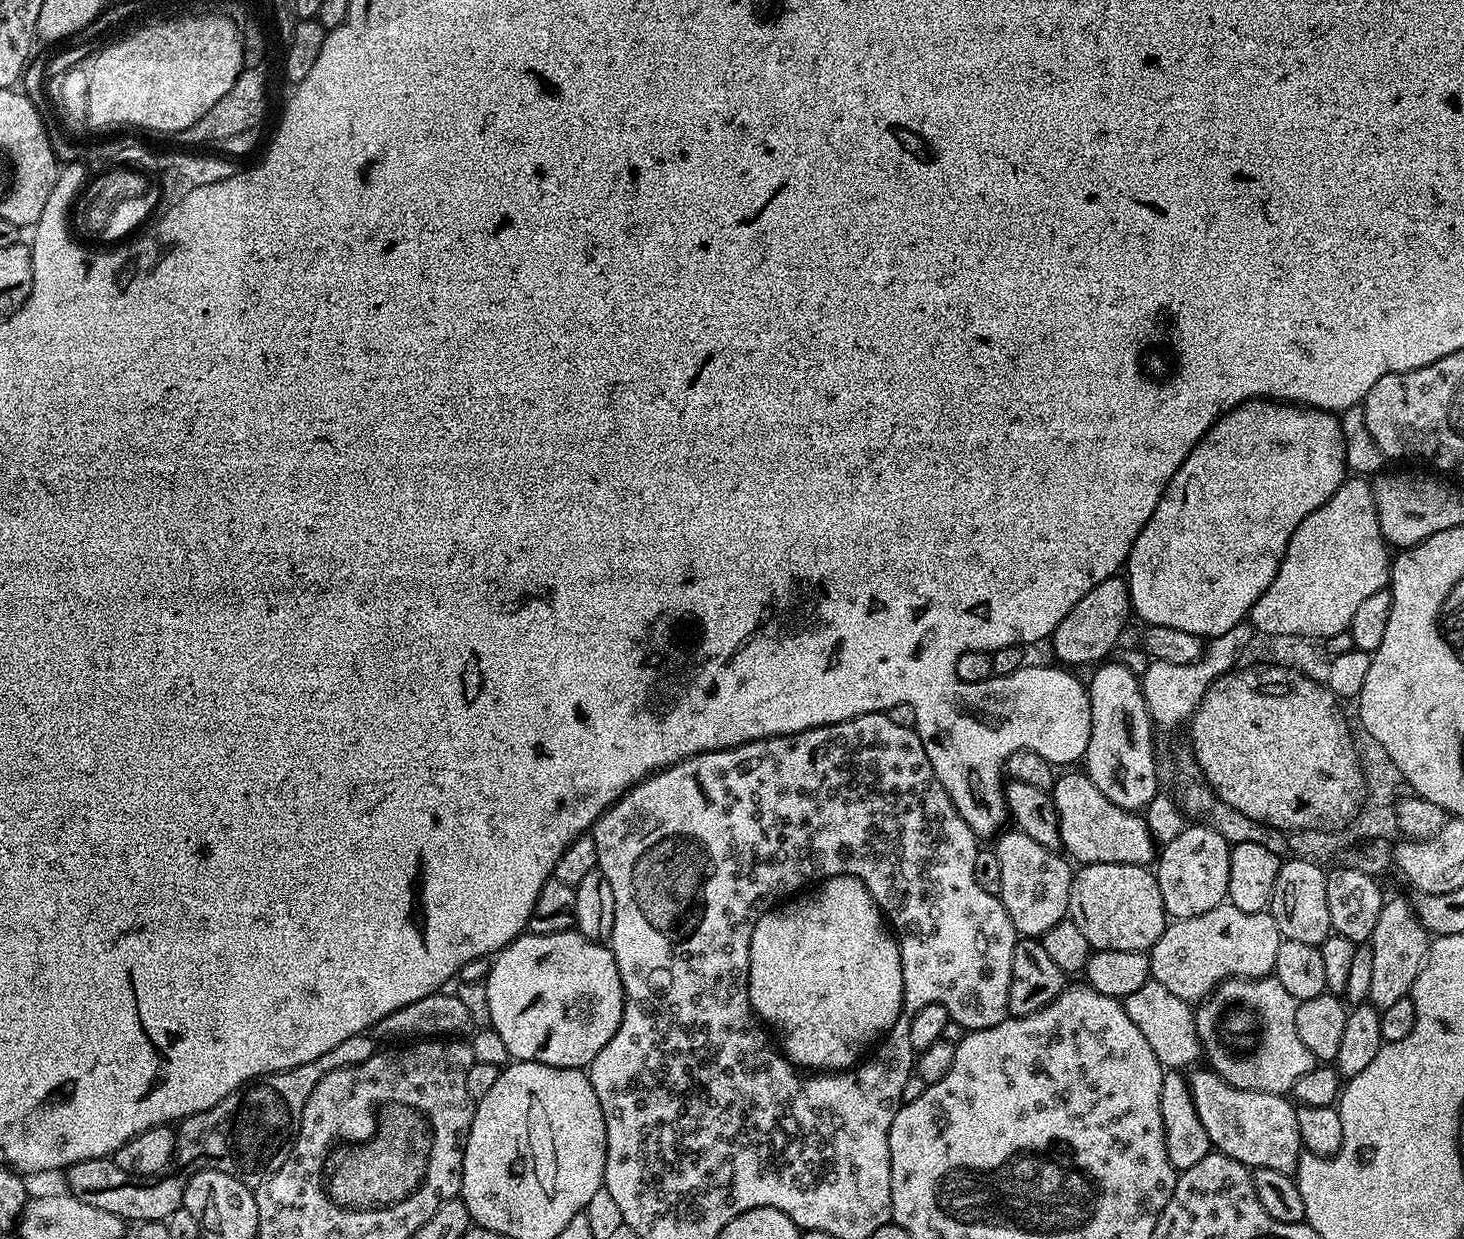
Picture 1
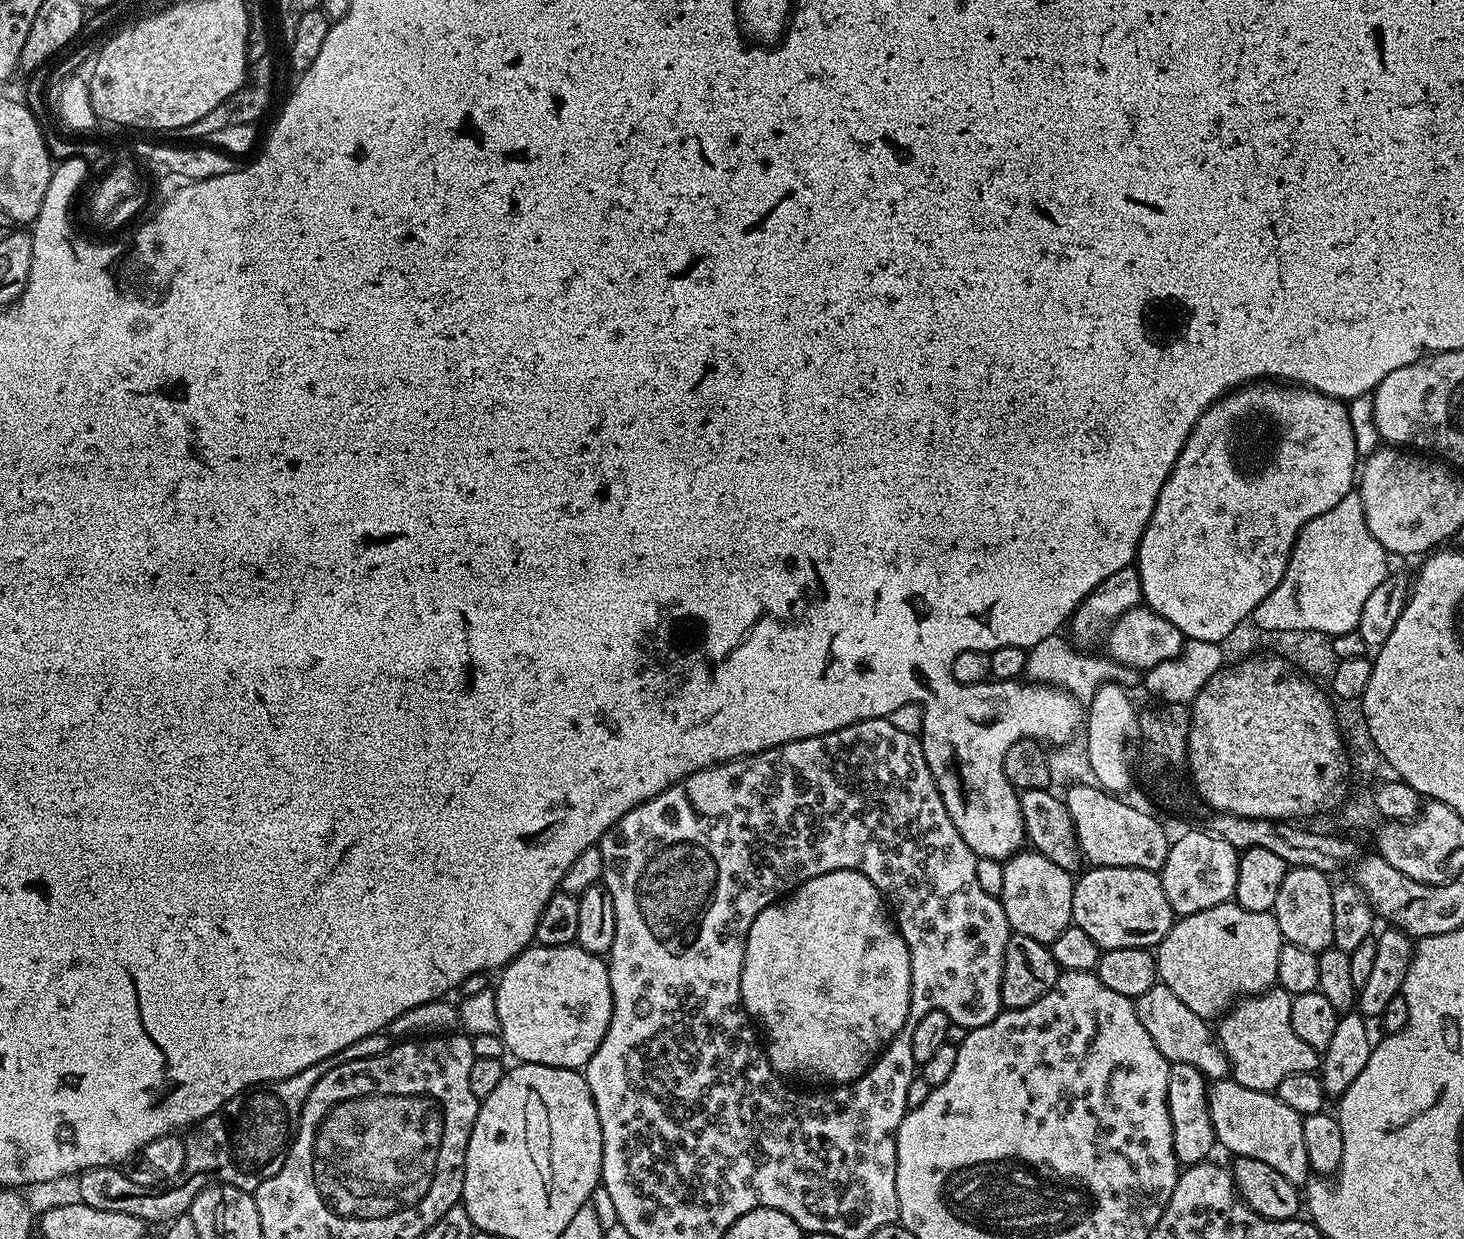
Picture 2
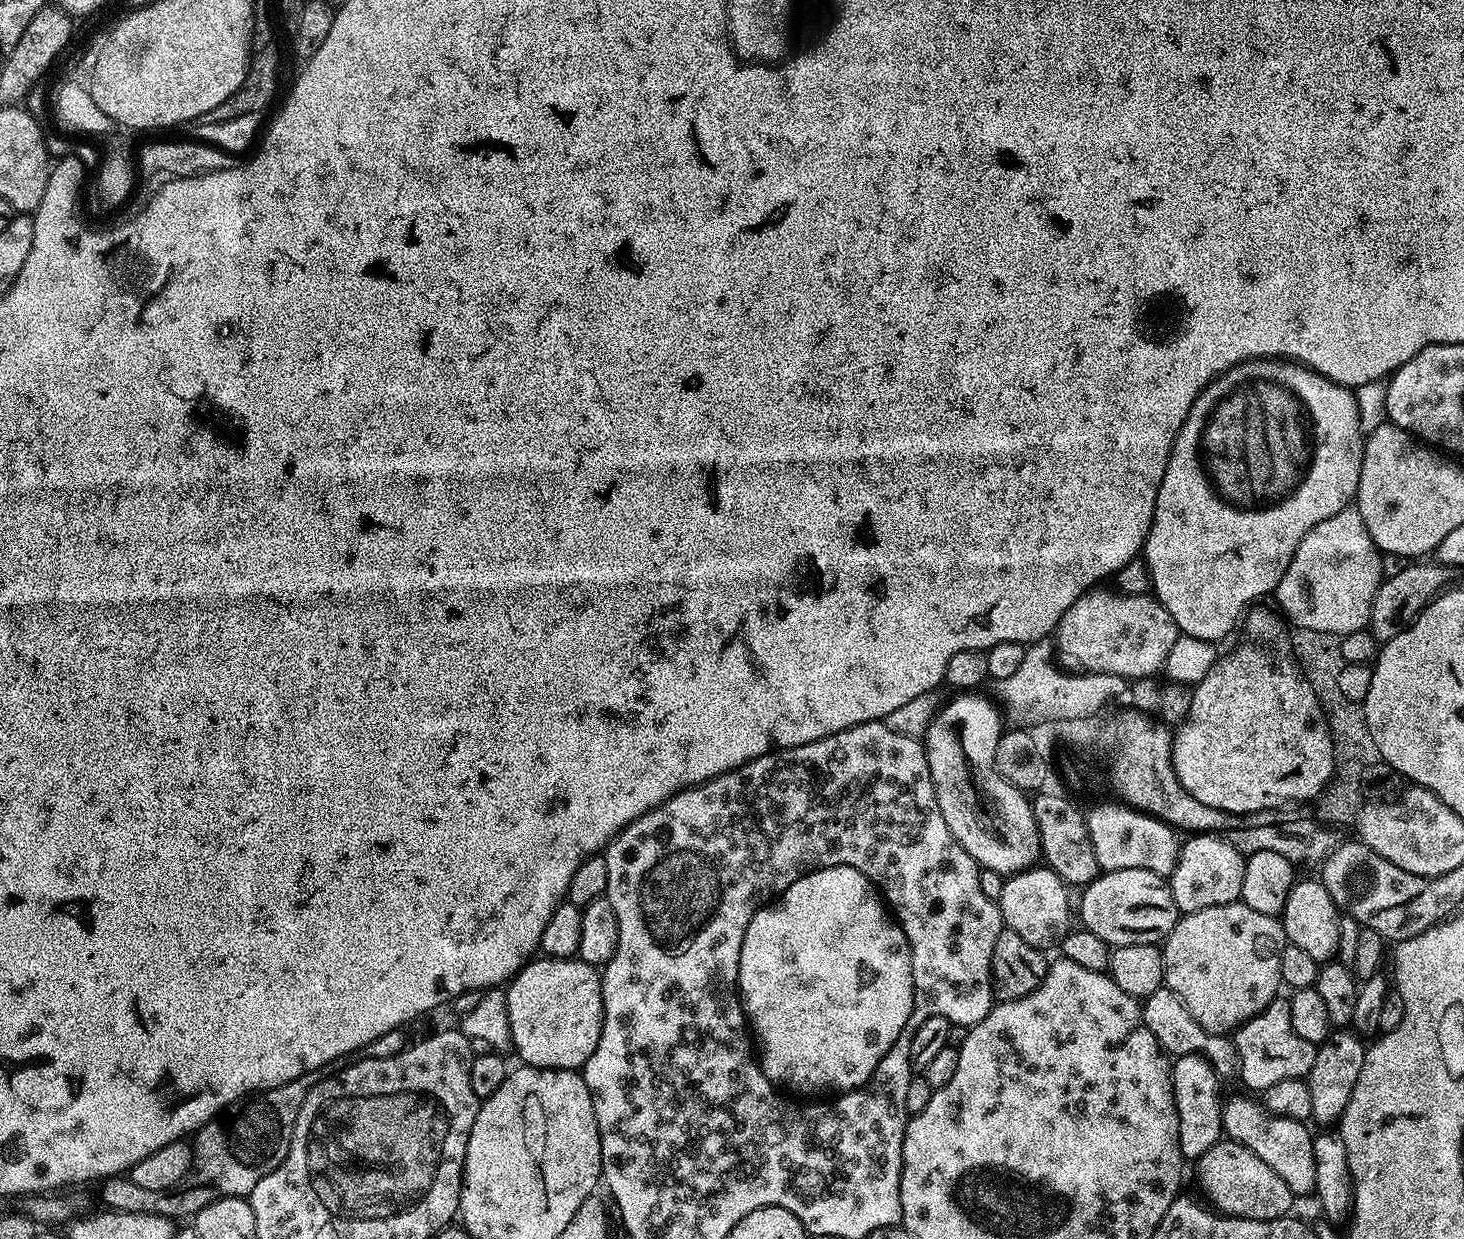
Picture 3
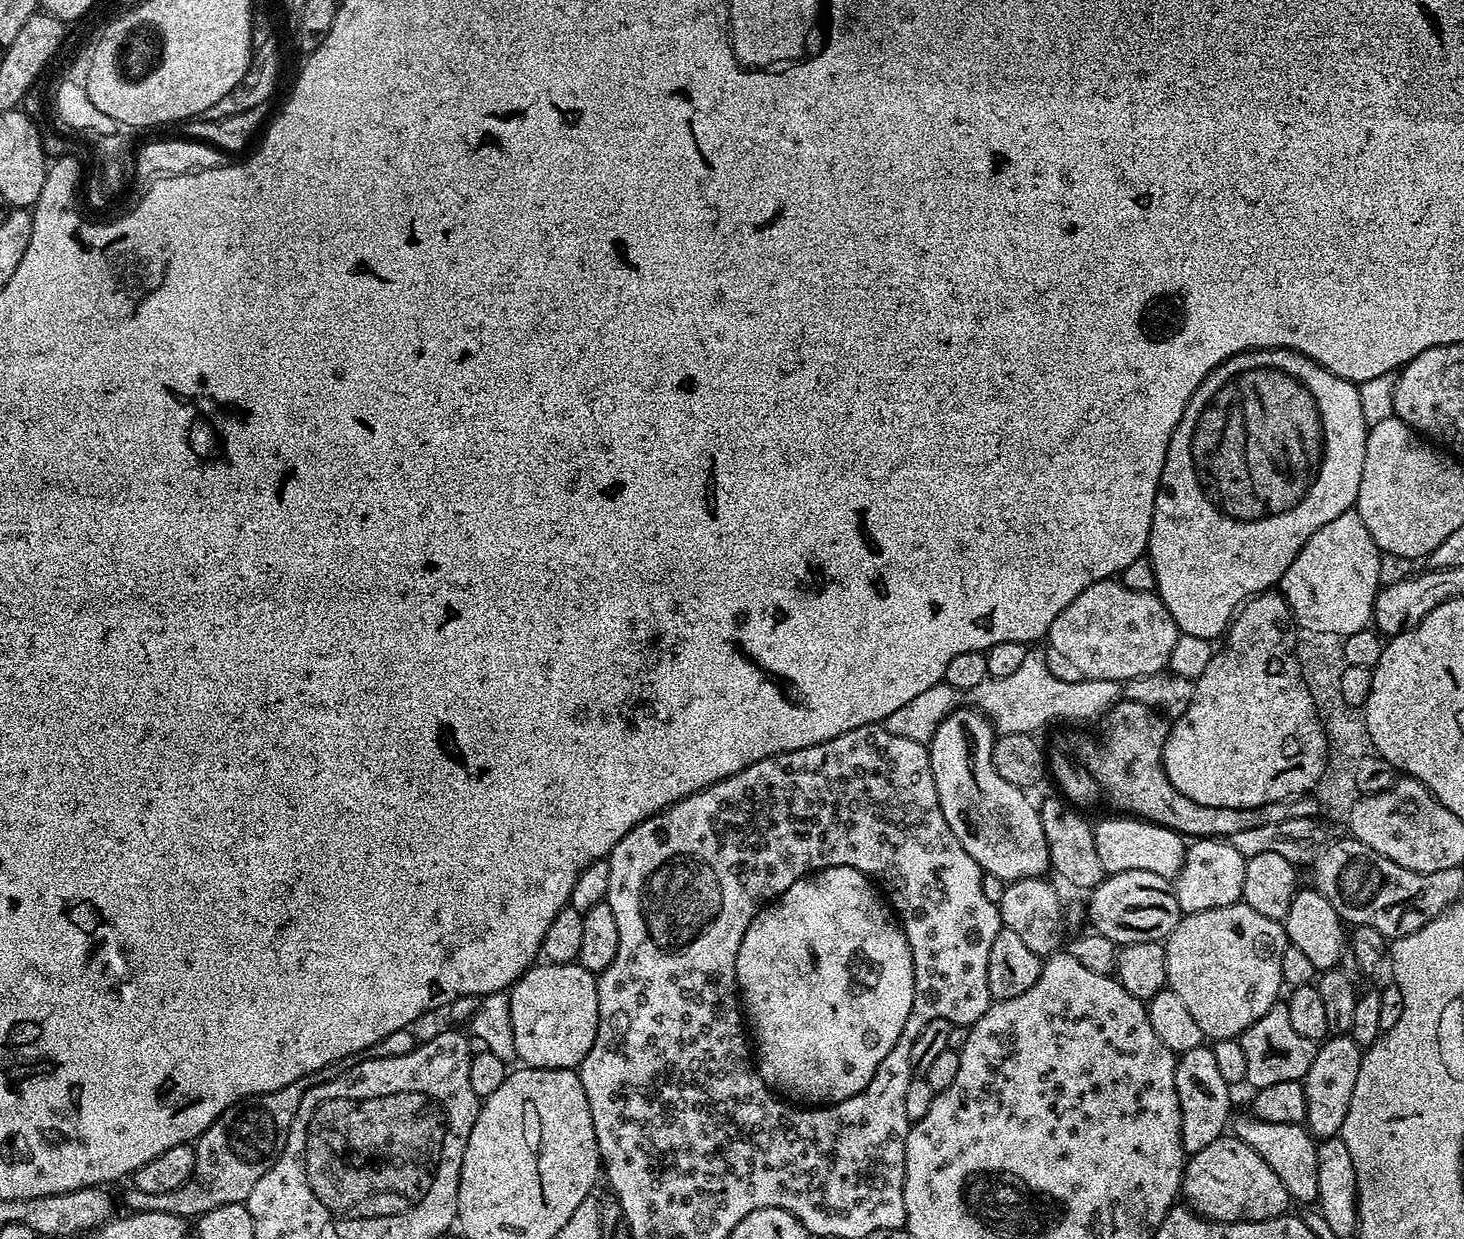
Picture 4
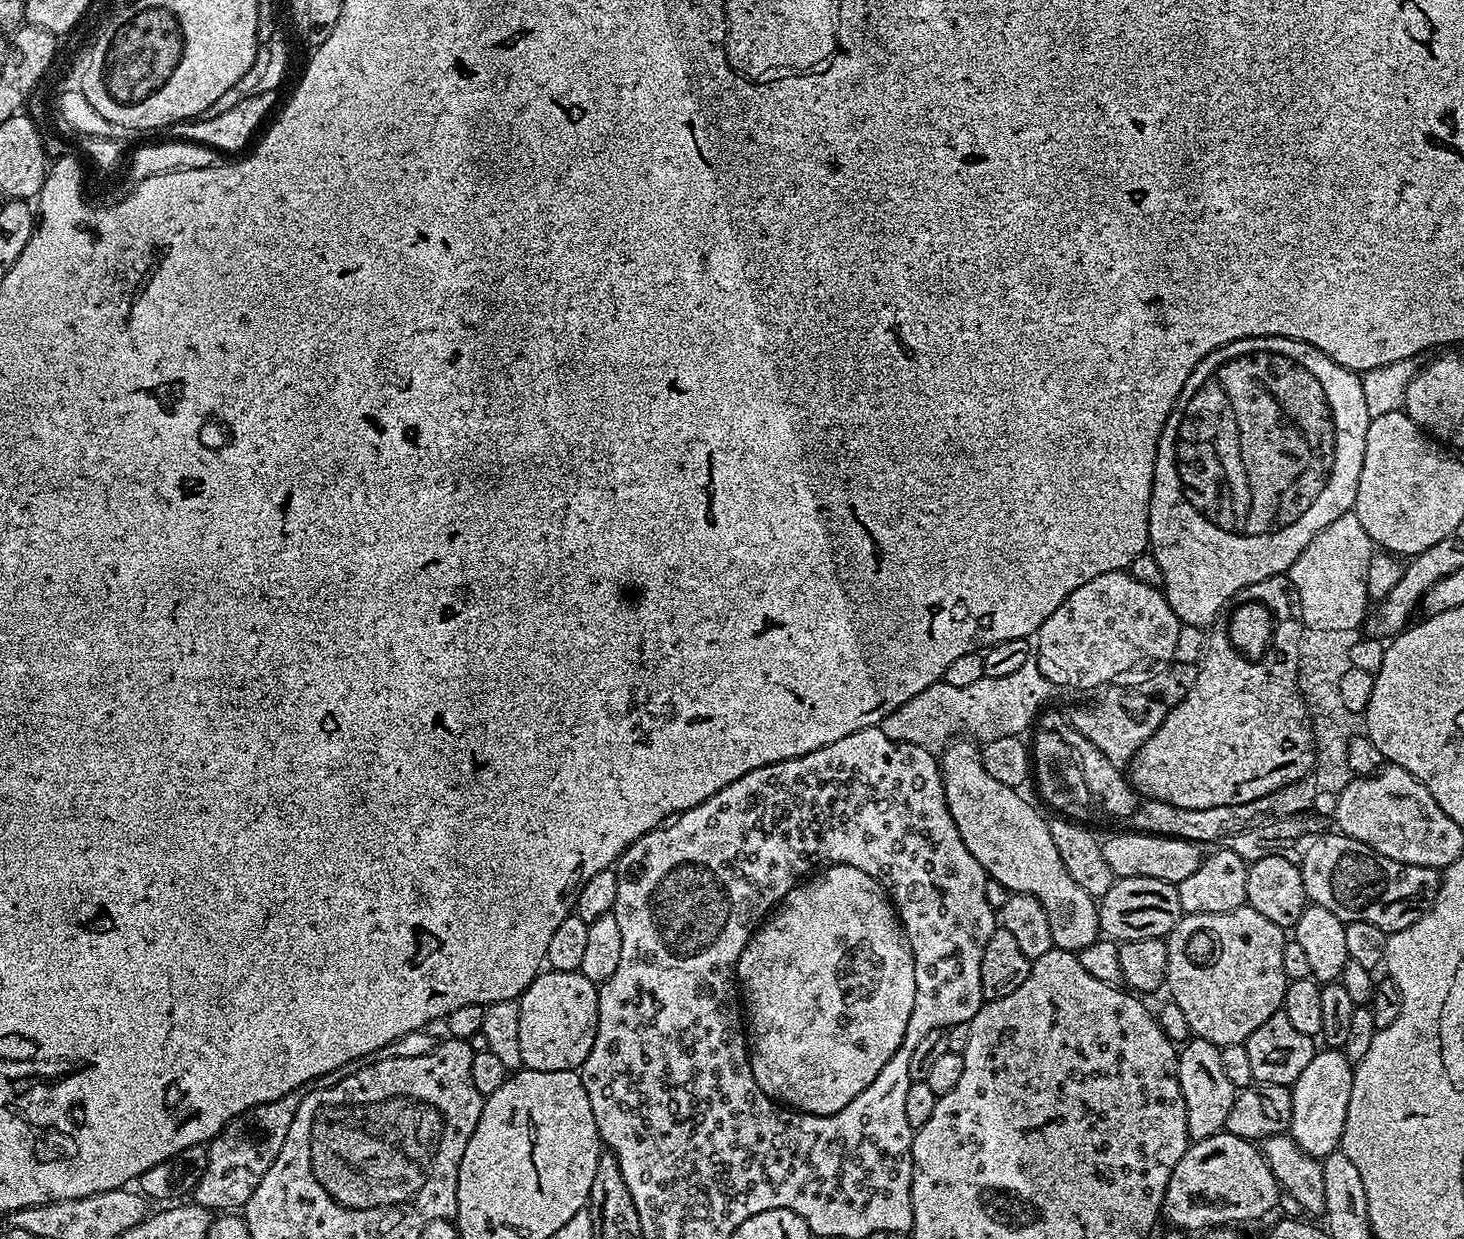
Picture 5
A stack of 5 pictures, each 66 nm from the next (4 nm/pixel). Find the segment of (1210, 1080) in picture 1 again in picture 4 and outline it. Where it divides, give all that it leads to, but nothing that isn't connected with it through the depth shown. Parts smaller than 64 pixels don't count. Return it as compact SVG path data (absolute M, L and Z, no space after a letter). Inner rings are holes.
M1245 1114L1231 1121L1231 1131L1237 1140L1246 1142L1258 1155L1282 1178L1289 1197L1293 1201L1313 1203L1318 1194L1318 1154L1317 1141L1310 1135L1304 1124L1287 1124L1286 1122L1266 1122Z

